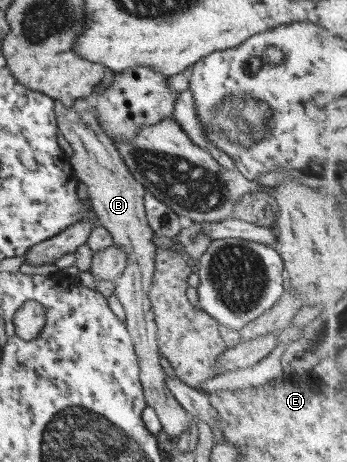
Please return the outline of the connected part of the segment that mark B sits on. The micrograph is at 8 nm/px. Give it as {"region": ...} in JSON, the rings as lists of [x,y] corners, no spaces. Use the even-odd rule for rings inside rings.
{"region":[[[91,99],[75,100],[71,107],[64,106],[59,100],[54,100],[54,110],[58,131],[63,133],[74,150],[69,158],[73,173],[79,182],[87,185],[96,224],[107,229],[114,239],[114,244],[127,254],[127,265],[122,275],[114,281],[114,295],[125,308],[126,327],[134,343],[146,405],[155,410],[163,431],[169,437],[182,436],[189,431],[190,421],[194,416],[181,407],[165,383],[166,373],[159,361],[155,315],[151,313],[151,301],[147,299],[155,271],[157,251],[153,242],[154,235],[144,210],[144,196],[147,191],[128,171],[128,167],[110,137],[103,133]]]}

